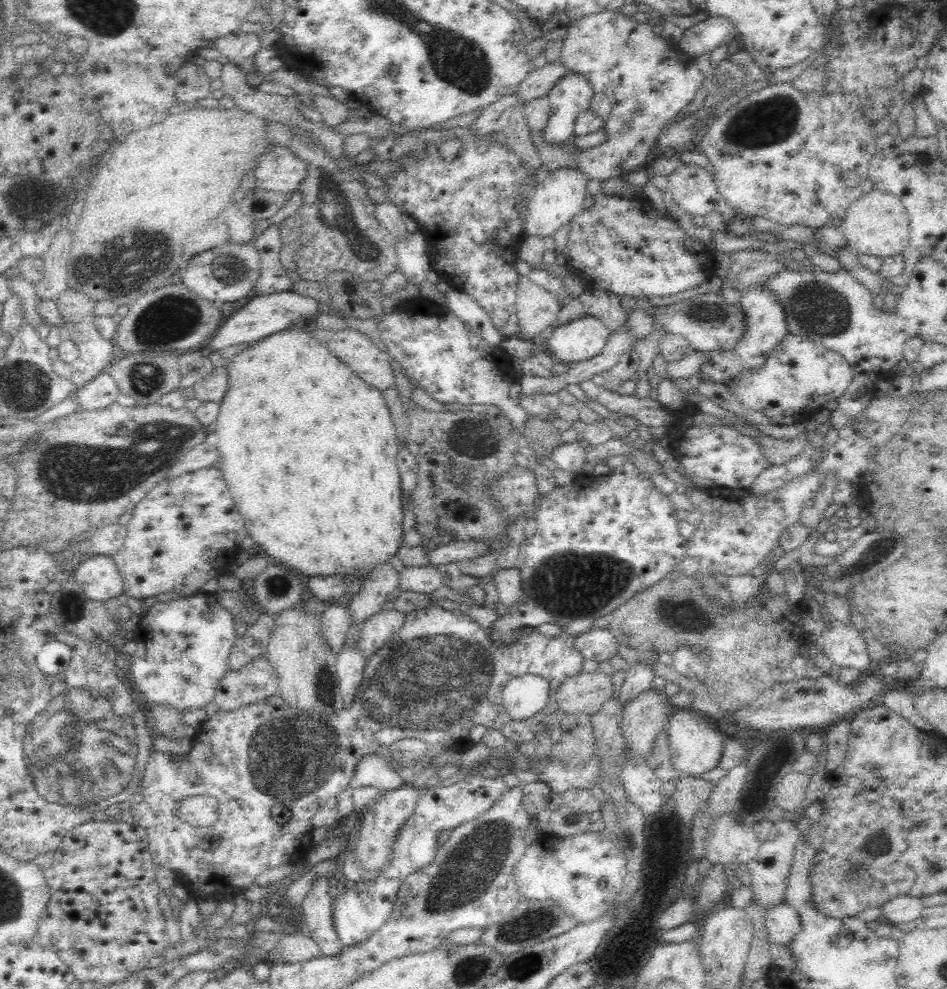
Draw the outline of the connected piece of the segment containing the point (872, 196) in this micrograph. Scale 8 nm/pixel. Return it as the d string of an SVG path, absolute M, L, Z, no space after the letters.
M872 189L848 208L840 222L840 231L856 252L886 258L901 254L908 246L909 226L909 216L900 198Z

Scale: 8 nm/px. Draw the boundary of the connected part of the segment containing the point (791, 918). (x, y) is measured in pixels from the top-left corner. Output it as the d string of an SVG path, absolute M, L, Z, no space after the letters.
M785 900L769 906L764 911L764 918L769 940L776 944L786 946L800 932L800 915Z

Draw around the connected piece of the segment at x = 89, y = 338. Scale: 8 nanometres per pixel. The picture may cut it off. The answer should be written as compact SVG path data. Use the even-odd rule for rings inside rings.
M92 321L73 323L66 334L78 348L80 354L71 363L71 381L77 389L85 387L94 380L119 355L114 341L106 340Z

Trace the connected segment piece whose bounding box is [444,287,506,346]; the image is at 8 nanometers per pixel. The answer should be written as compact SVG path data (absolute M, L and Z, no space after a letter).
M456 287L444 289L446 293L446 308L452 311L458 319L466 323L466 326L476 332L486 343L494 346L506 338L494 327L490 315L467 292Z

